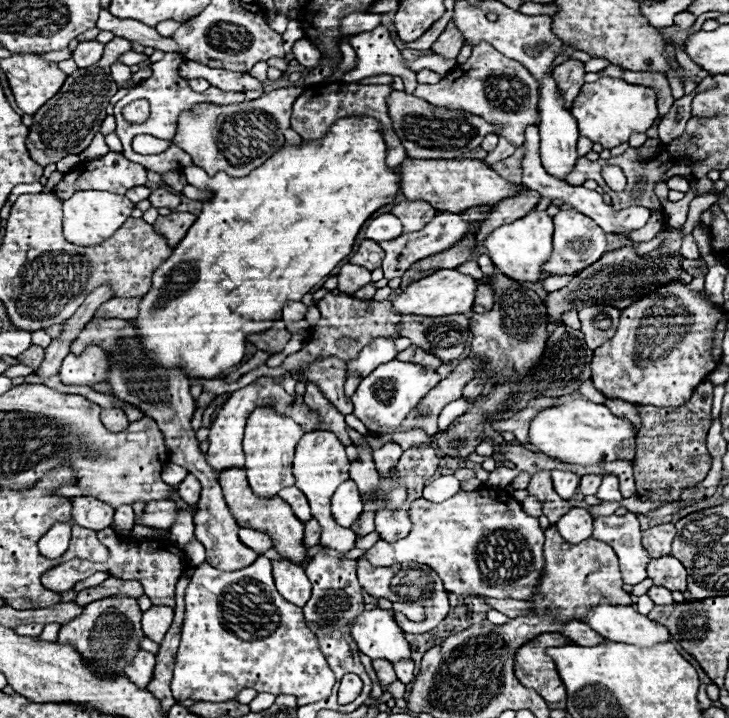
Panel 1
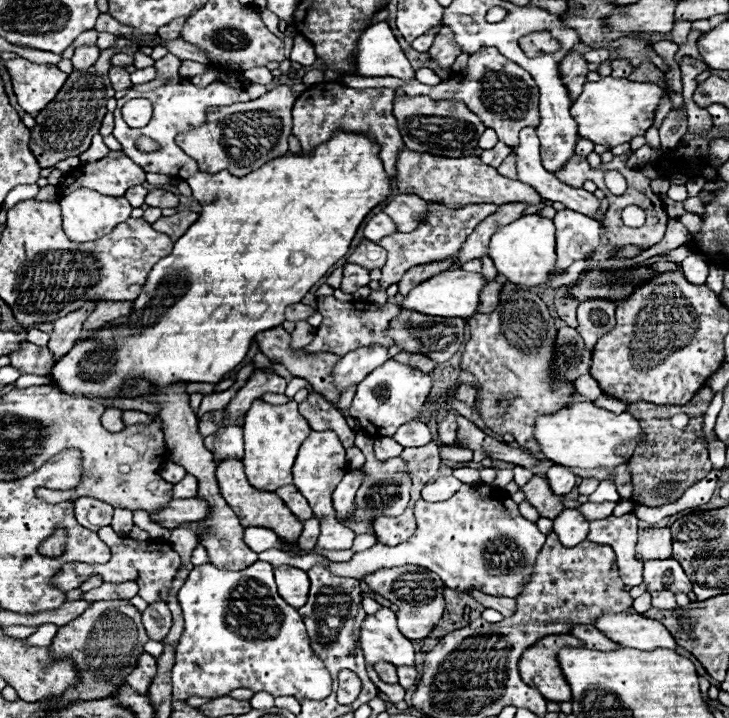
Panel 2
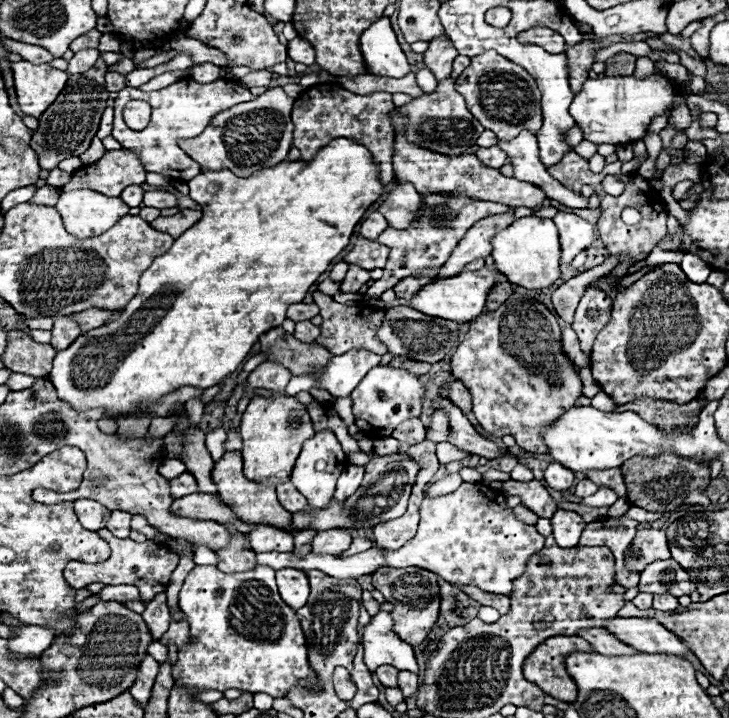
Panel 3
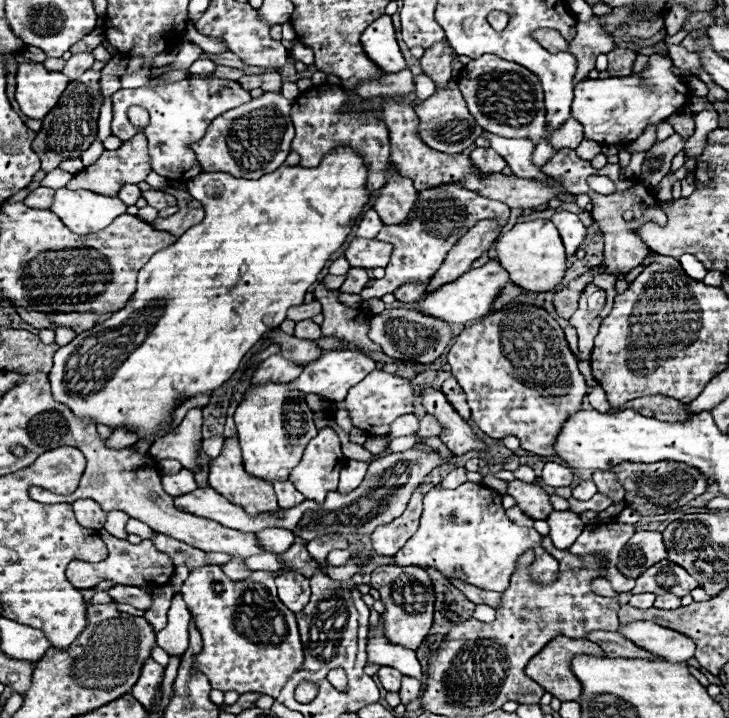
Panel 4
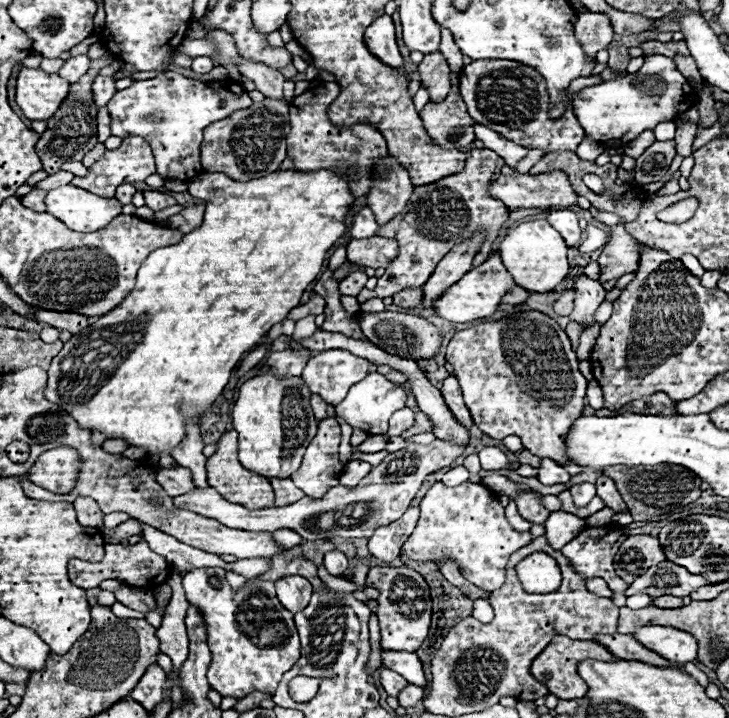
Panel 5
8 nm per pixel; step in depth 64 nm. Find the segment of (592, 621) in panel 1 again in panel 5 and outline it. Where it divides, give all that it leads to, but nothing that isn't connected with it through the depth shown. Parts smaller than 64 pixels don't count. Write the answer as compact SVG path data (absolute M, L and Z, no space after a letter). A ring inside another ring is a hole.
M640 626L632 636L636 640L642 640L646 648L654 648L654 652L666 656L666 660L672 664L692 662L698 652L698 644L688 632L670 626Z

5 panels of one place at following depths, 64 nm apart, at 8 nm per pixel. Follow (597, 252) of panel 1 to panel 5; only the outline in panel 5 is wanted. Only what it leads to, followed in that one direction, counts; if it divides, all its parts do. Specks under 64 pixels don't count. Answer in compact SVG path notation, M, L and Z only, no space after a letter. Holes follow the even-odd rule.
M552 210L548 214L548 222L562 234L562 238L566 240L566 244L572 248L580 242L580 236L582 236L582 230L578 226L578 218L572 210Z

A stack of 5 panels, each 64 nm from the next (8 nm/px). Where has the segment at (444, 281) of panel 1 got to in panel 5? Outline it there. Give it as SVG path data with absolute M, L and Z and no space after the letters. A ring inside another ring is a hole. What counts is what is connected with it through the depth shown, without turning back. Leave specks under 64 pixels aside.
M498 254L490 256L484 264L480 264L478 268L472 268L470 272L466 272L466 276L462 276L456 284L452 284L450 290L446 290L438 300L434 300L434 312L440 318L446 318L450 322L456 324L464 324L464 322L472 322L478 318L486 318L492 316L494 310L500 304L500 298L508 292L508 288L514 286L512 276L508 274L508 270L504 268L502 260Z

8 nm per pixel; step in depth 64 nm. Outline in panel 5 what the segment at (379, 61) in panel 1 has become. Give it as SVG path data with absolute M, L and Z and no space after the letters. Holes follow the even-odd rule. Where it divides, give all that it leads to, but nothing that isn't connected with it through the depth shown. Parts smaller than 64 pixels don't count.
M380 16L376 18L364 32L364 42L366 48L386 66L392 66L396 70L402 68L402 56L398 52L396 36L394 36L394 24L390 16Z

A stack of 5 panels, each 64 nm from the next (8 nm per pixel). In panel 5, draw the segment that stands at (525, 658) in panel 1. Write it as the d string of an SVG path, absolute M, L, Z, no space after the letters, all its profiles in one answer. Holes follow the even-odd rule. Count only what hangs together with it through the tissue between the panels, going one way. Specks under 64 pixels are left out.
M554 636L552 642L534 658L532 662L532 670L530 674L536 676L536 680L542 680L546 684L546 688L550 690L550 694L558 696L560 700L578 700L584 698L588 692L586 682L578 676L578 662L586 660L586 658L596 658L596 660L616 660L602 644L596 644L594 640L572 640L568 636Z

